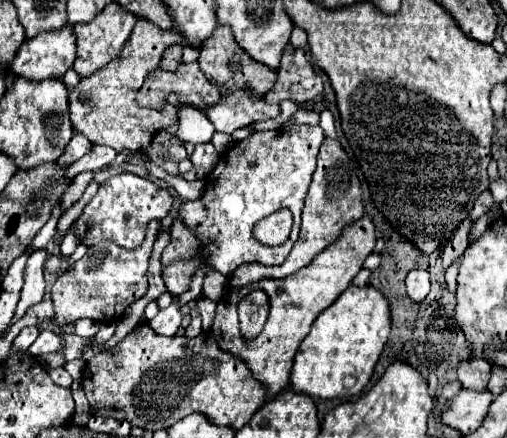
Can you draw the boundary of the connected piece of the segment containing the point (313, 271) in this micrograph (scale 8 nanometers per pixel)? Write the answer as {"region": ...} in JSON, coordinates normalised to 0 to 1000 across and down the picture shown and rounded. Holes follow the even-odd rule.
{"region":[[[712,495],[696,509],[688,509],[684,523],[677,527],[673,546],[665,546],[657,559],[641,564],[609,605],[602,605],[602,614],[590,614],[586,623],[578,623],[554,642],[515,637],[515,642],[503,642],[475,660],[460,660],[452,651],[448,669],[428,692],[416,760],[428,769],[428,783],[436,797],[456,801],[460,811],[487,824],[503,865],[515,870],[519,879],[527,879],[527,888],[531,888],[527,911],[542,906],[570,879],[574,833],[578,833],[578,815],[590,797],[590,783],[609,760],[613,737],[625,728],[625,719],[637,705],[645,705],[692,651],[700,628],[716,610],[716,596],[736,573],[740,550],[744,550],[740,509],[728,495]],[[491,660],[519,660],[535,687],[527,737],[523,737],[519,756],[511,760],[511,769],[503,769],[499,779],[483,779],[475,769],[471,728],[467,728],[467,692],[491,669]]]}

